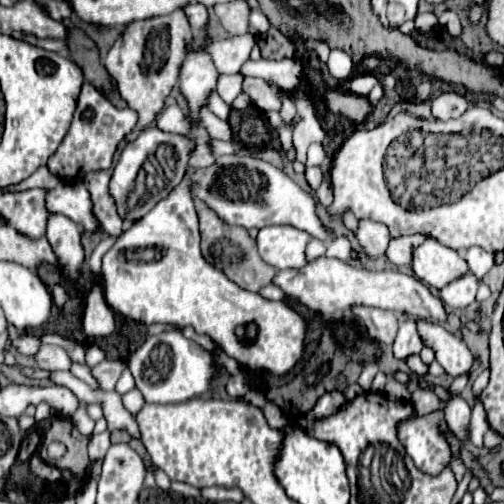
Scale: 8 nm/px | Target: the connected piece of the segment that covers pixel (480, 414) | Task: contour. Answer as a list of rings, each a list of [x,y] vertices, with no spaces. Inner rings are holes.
[[[476,402],[471,410],[470,439],[477,447],[483,447],[483,439],[487,430],[490,429],[486,412],[480,402]]]

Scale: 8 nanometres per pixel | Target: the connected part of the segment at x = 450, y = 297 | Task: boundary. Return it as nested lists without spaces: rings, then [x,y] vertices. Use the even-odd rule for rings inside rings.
[[[468,273],[466,277],[460,277],[458,281],[448,283],[442,291],[440,297],[448,307],[456,307],[456,309],[464,309],[468,305],[474,303],[476,297],[476,289],[478,289],[478,277],[474,273]]]

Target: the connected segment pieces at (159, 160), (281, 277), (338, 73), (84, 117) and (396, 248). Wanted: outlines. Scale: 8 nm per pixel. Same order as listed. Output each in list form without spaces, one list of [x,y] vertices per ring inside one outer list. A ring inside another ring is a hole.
[[[150,125],[146,127],[140,137],[136,141],[132,141],[130,145],[126,145],[126,149],[122,151],[122,157],[114,169],[114,175],[112,175],[112,181],[110,181],[110,193],[112,197],[116,199],[116,205],[118,205],[118,213],[122,219],[140,219],[142,215],[146,215],[158,201],[162,201],[164,197],[168,197],[168,193],[186,177],[188,173],[188,159],[190,159],[190,153],[194,151],[194,141],[184,137],[184,135],[174,135],[174,133],[164,133],[160,131],[156,125]],[[146,163],[152,163],[156,173],[154,173],[154,187],[148,189],[148,195],[142,199],[140,197],[140,203],[134,205],[132,209],[128,207],[128,195],[130,191],[134,189],[136,185],[136,177],[138,173],[142,171],[142,167]]]
[[[318,257],[302,269],[284,269],[278,271],[272,279],[276,287],[280,287],[288,297],[298,299],[308,309],[330,315],[338,309],[346,309],[352,305],[370,305],[380,309],[390,309],[396,313],[406,313],[410,319],[434,319],[444,321],[446,311],[440,297],[432,295],[430,289],[416,277],[408,277],[398,271],[368,271],[352,267],[340,259]]]
[[[332,49],[330,51],[330,57],[328,57],[326,65],[328,65],[330,75],[336,77],[338,81],[346,81],[352,75],[352,71],[354,71],[350,57],[344,51],[340,51],[340,49]]]
[[[84,83],[82,91],[78,95],[78,101],[76,101],[72,125],[70,125],[64,141],[56,149],[56,153],[50,155],[50,159],[46,163],[48,171],[60,179],[80,179],[82,181],[92,171],[110,169],[112,155],[114,155],[118,141],[122,141],[122,137],[134,129],[136,119],[138,119],[138,115],[132,109],[128,109],[128,107],[116,109],[90,83]]]
[[[410,235],[410,237],[392,239],[390,245],[388,245],[388,251],[386,251],[386,257],[388,257],[396,267],[410,265],[410,263],[412,263],[412,251],[414,251],[414,247],[422,245],[424,241],[426,241],[426,237],[422,237],[422,235]]]

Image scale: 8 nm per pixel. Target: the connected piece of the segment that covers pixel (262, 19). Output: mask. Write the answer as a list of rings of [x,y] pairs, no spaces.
[[[262,13],[262,15],[250,15],[250,27],[248,31],[252,35],[260,35],[260,33],[266,33],[270,29],[270,21],[268,17]]]

